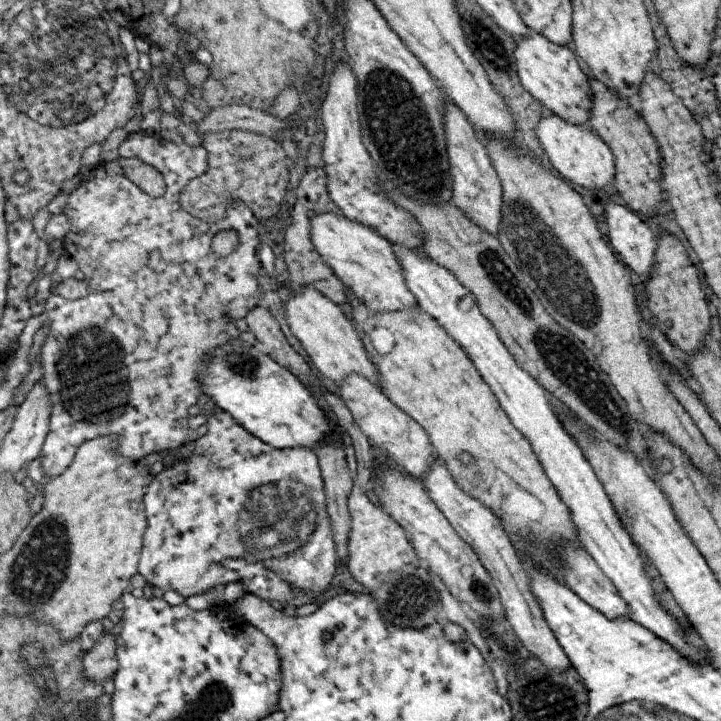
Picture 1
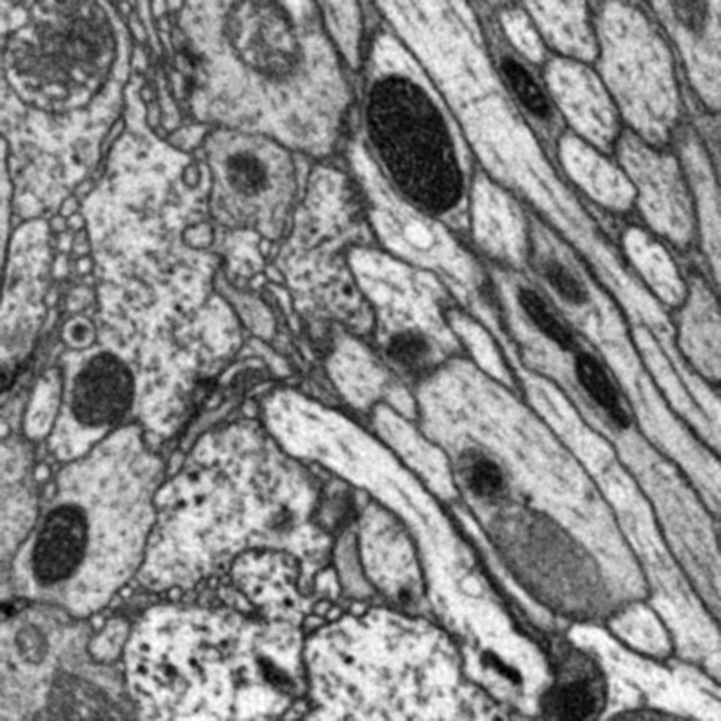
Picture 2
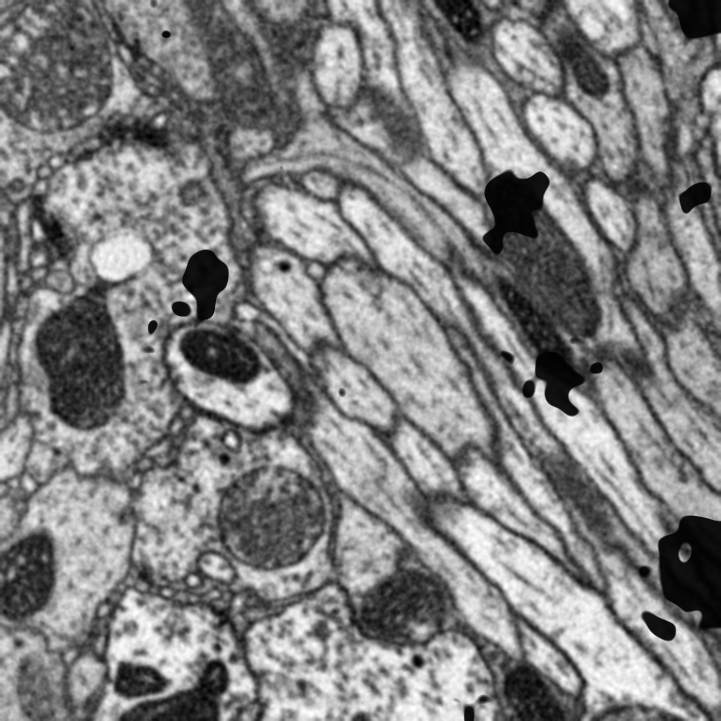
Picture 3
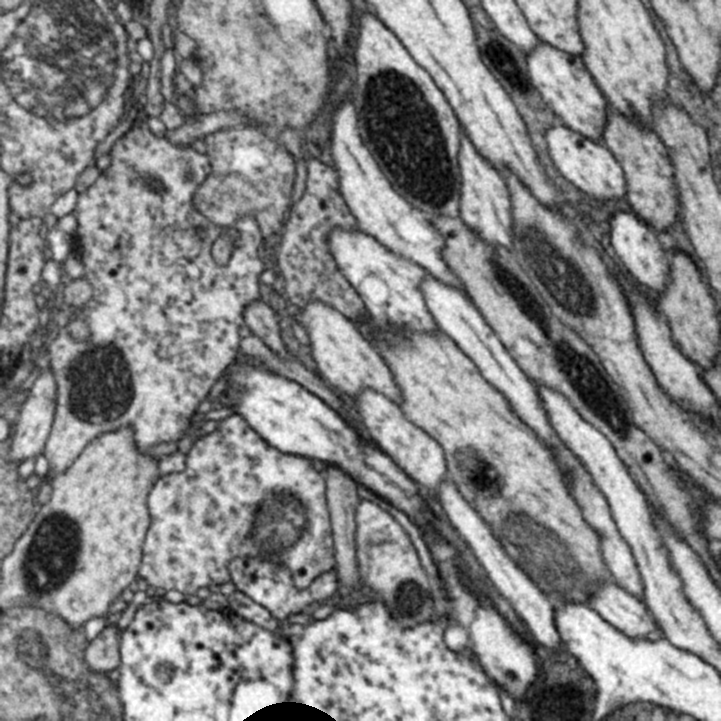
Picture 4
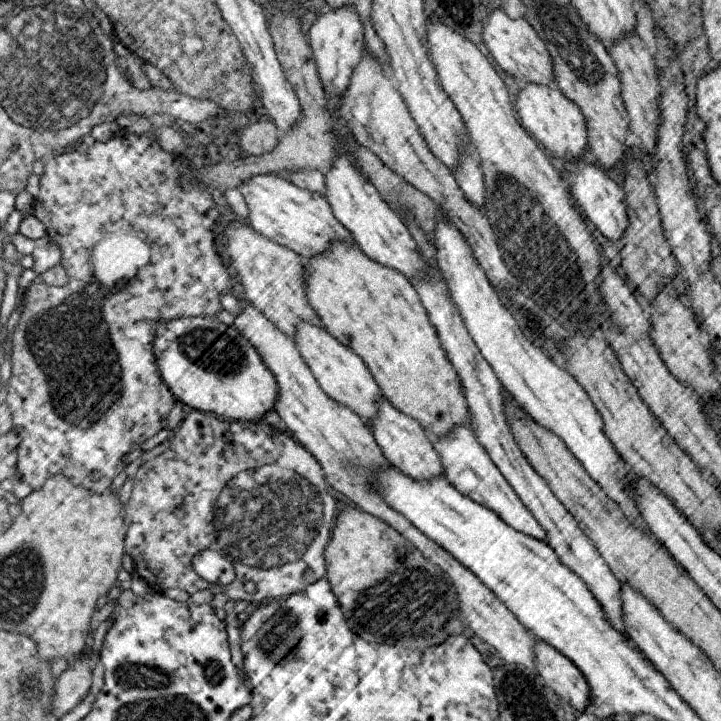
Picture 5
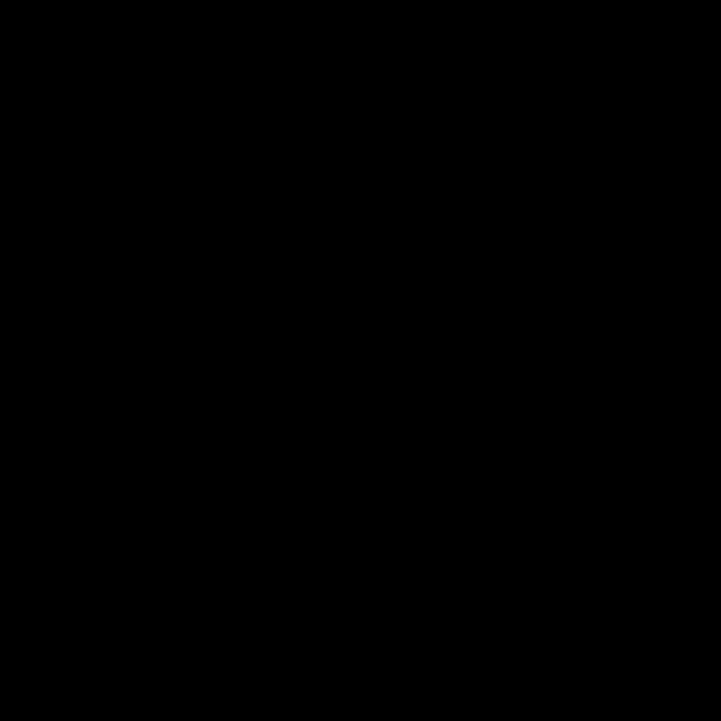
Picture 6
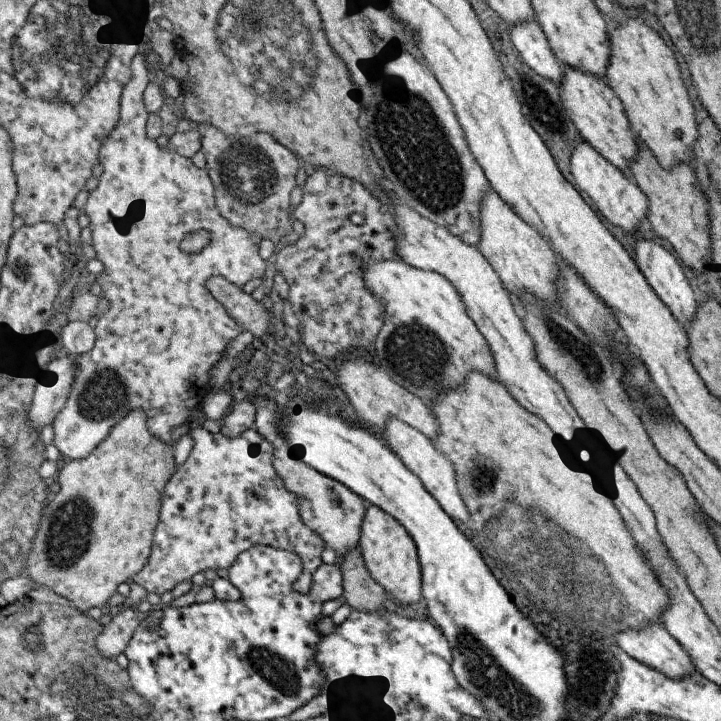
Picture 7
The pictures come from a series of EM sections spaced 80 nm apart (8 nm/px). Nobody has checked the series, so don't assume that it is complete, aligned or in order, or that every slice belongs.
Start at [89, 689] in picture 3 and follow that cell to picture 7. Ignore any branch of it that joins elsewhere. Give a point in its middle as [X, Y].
[112, 642]

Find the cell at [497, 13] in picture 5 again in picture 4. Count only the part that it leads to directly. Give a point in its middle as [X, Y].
[562, 80]

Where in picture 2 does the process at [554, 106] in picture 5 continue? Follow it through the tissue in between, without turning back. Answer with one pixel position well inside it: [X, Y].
[603, 181]

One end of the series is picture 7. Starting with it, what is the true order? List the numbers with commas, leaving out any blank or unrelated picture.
7, 2, 4, 1, 3, 5

